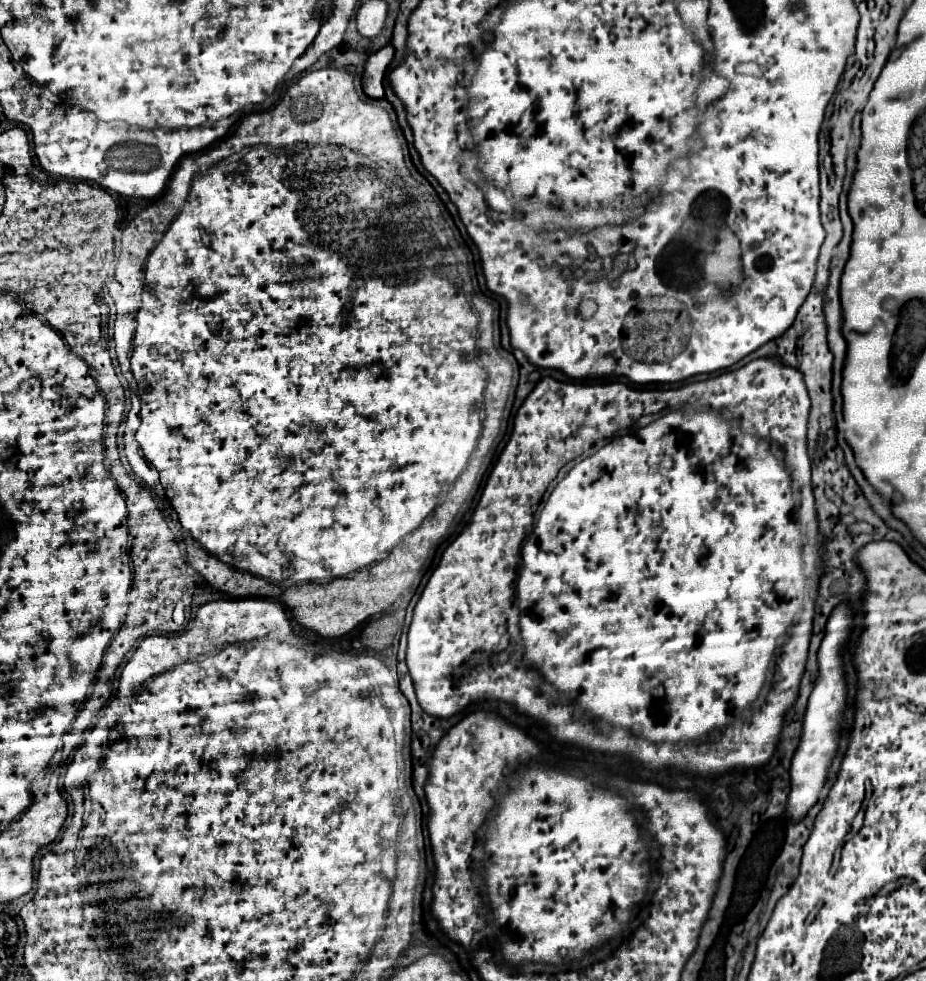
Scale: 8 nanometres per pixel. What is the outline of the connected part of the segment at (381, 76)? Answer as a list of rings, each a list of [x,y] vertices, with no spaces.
[[[387,45],[369,57],[363,73],[363,91],[369,97],[373,99],[385,97],[385,73],[389,63],[393,61],[393,55],[395,55],[393,45]]]

